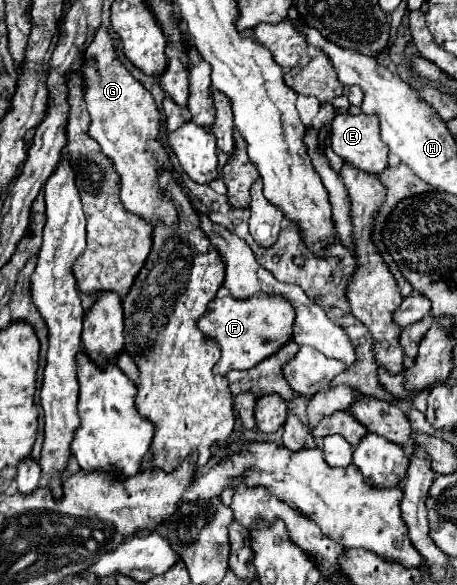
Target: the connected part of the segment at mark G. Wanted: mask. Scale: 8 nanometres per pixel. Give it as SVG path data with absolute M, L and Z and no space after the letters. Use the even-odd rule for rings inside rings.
M100 26L94 32L86 56L88 60L84 60L82 76L86 82L84 98L92 116L90 136L102 146L102 152L114 162L122 178L122 204L152 224L156 224L156 220L166 224L176 222L178 216L172 200L158 188L158 168L172 168L172 164L160 142L160 112L152 94L118 60L114 42L106 28Z

